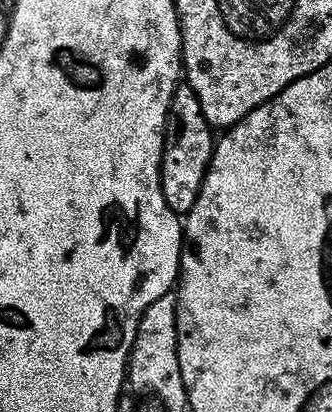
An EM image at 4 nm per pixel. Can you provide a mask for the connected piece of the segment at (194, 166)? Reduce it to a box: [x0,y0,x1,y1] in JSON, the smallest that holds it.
[161,84,216,216]

